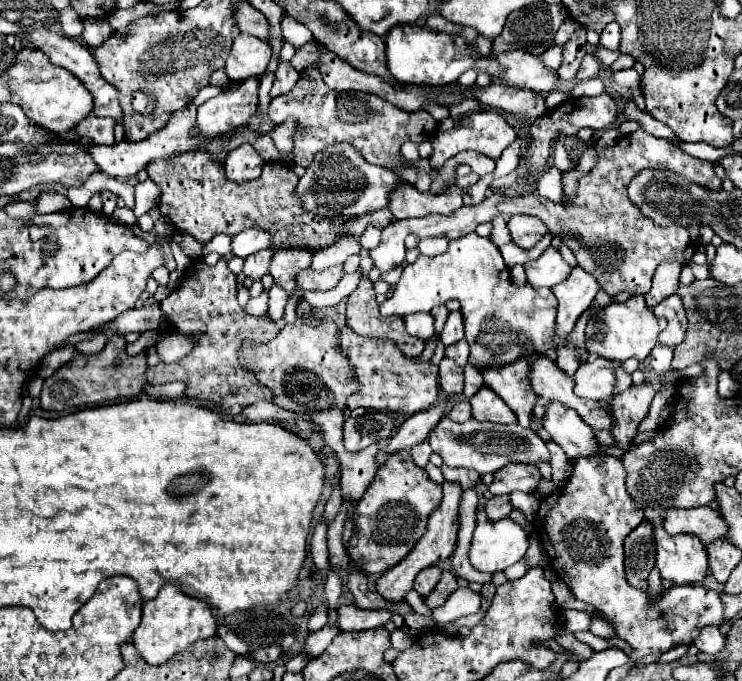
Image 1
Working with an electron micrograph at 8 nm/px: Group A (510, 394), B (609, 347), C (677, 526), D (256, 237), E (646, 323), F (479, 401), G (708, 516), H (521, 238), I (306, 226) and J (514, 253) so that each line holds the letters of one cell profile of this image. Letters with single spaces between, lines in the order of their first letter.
A
B E
C G
D
F
H
I
J

